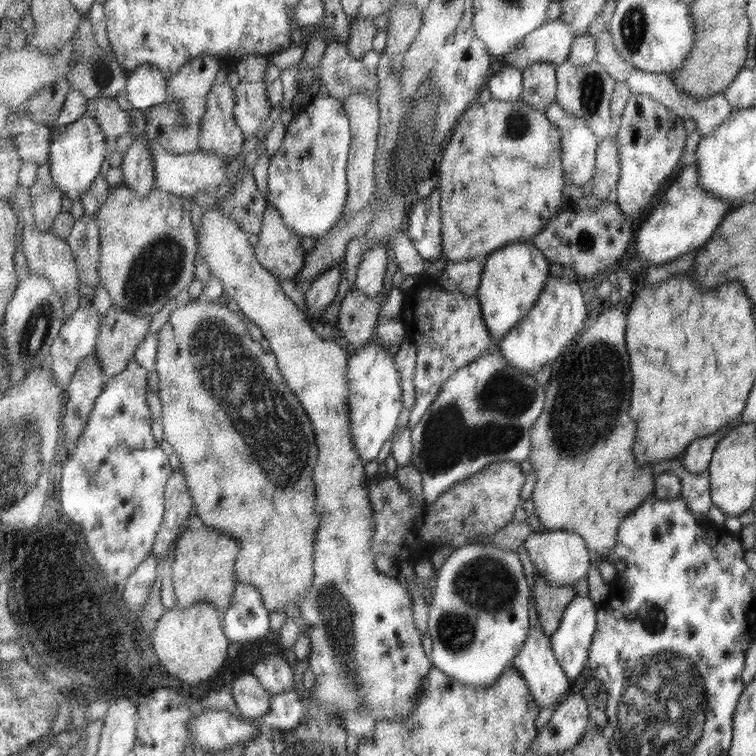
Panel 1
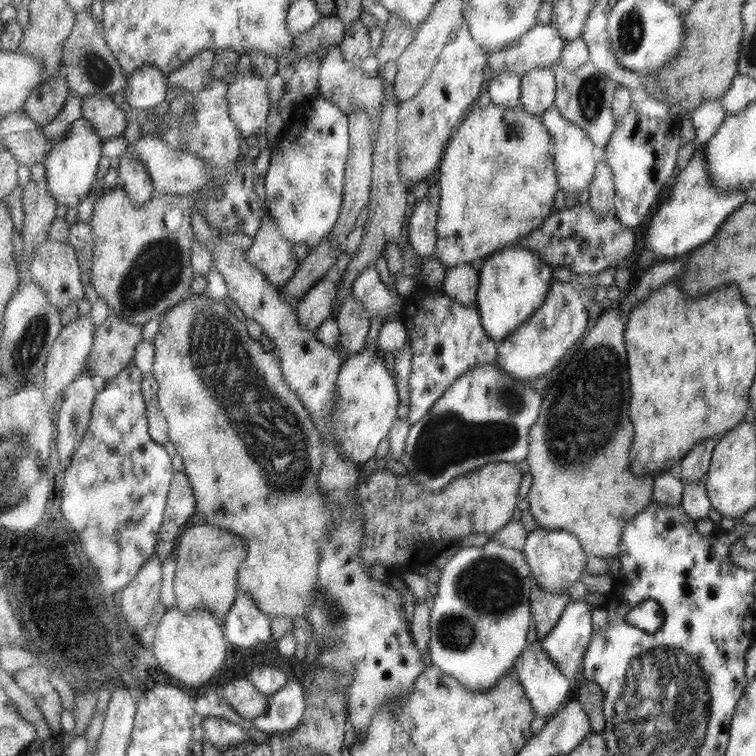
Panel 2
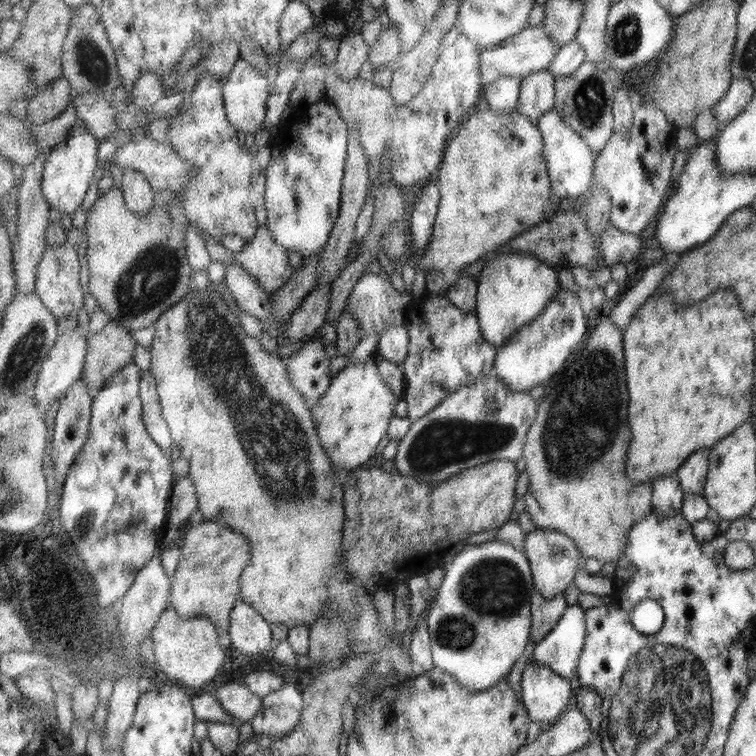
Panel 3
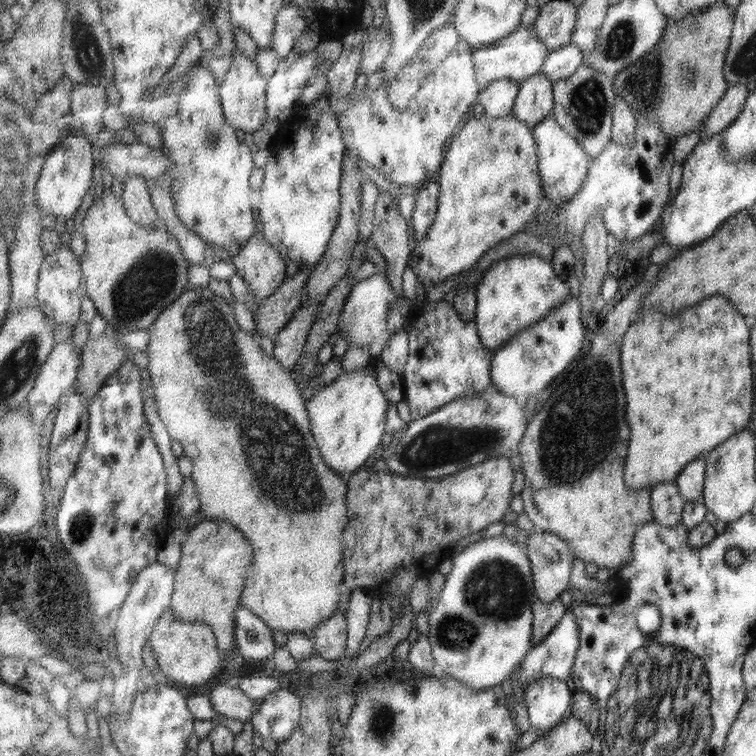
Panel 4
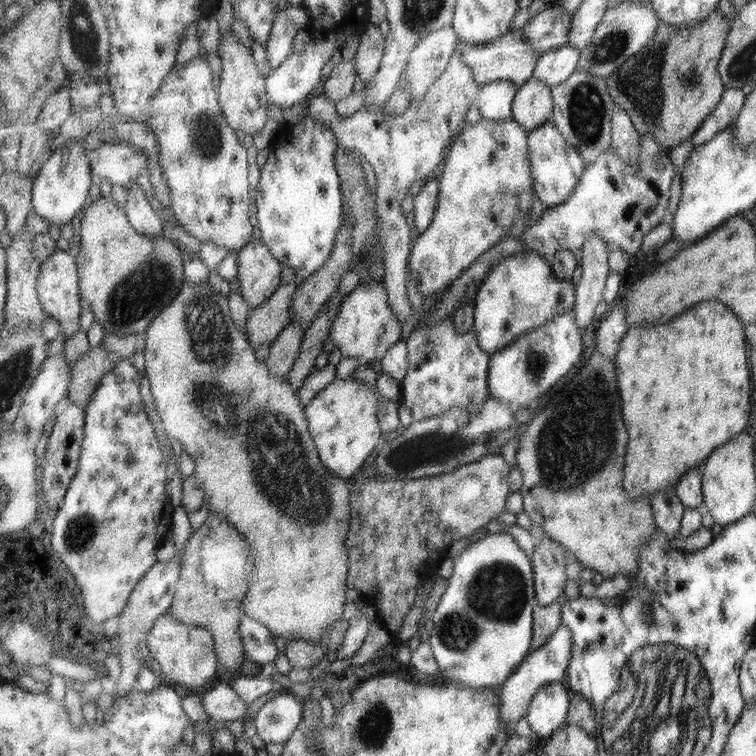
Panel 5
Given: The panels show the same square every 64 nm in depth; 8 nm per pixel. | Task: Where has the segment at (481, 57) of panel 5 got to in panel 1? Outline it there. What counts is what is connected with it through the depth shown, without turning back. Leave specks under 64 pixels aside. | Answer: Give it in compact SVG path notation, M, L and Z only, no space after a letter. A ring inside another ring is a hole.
M563 19L546 22L525 37L521 48L503 55L503 64L524 71L532 64L540 62L555 65L564 63L569 58L576 38L571 25Z

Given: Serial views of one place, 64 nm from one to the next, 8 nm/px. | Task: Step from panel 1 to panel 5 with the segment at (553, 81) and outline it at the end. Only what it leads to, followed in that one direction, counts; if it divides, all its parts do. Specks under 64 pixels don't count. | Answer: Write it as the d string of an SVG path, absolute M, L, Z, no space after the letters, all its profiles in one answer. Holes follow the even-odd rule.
M533 77L517 91L512 115L525 130L535 130L554 116L554 95L546 82Z

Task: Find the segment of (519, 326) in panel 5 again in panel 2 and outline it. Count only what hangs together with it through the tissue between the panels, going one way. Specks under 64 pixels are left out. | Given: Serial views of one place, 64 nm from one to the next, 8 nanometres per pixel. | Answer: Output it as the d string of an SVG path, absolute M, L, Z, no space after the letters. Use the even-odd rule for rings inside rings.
M517 245L509 246L480 263L481 278L476 304L482 315L482 324L495 342L506 341L543 307L556 280L553 269L535 252Z

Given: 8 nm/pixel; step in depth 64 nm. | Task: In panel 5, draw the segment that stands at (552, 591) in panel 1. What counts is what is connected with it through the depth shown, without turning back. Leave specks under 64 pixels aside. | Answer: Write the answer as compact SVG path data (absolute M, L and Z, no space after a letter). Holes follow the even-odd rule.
M555 601L549 606L537 604L534 608L534 646L533 652L538 647L545 646L549 639L557 632L562 625L562 606Z

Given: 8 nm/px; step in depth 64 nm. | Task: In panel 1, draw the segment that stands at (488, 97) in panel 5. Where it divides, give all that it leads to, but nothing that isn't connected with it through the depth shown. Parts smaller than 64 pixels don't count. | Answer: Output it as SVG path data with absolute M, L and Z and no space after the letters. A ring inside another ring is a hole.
M505 65L498 72L490 75L486 87L491 92L491 98L497 98L503 102L517 102L522 98L522 92L524 89L523 70Z

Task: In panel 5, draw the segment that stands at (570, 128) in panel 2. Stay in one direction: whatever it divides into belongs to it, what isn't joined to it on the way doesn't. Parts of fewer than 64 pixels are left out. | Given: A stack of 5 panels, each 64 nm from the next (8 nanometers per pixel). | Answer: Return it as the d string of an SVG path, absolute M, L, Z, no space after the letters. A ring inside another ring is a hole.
M552 118L538 129L530 131L530 161L533 164L534 189L545 207L563 204L573 193L586 172L588 164L578 147L571 146Z

